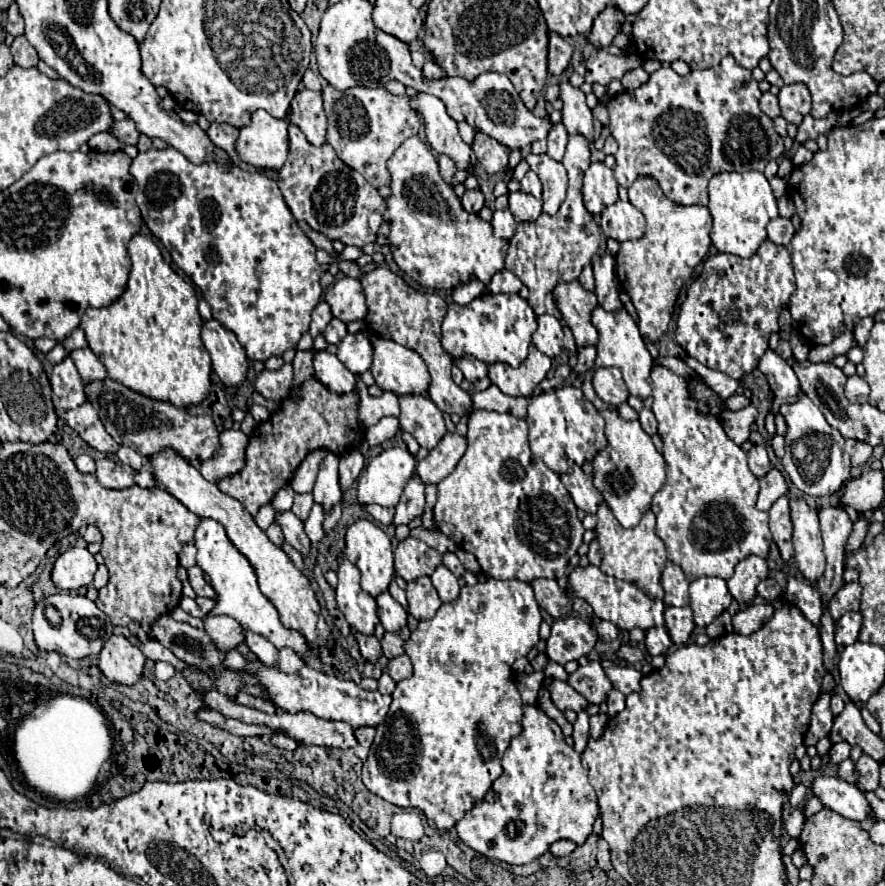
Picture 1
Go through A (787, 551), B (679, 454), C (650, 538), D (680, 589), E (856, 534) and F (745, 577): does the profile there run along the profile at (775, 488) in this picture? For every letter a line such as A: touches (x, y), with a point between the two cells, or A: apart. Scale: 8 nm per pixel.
A: touches (775, 502)
B: touches (757, 498)
C: apart
D: apart
E: apart
F: apart

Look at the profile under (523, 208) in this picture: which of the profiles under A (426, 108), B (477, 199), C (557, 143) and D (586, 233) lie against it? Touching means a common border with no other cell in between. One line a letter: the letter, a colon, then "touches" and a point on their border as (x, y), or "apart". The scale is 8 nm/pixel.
A: apart
B: apart
C: apart
D: touches (530, 220)

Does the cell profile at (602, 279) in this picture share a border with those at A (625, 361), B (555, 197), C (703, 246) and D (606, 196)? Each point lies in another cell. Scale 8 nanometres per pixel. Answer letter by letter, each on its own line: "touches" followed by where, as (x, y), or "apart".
A: touches (608, 309)
B: apart
C: touches (615, 269)
D: apart

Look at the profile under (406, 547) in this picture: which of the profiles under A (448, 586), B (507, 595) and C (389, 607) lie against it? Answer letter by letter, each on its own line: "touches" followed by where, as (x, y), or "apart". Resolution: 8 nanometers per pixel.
A: touches (435, 569)
B: apart
C: apart

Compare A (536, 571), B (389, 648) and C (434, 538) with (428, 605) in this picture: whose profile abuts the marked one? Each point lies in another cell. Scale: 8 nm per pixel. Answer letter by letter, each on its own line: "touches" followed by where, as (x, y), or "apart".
A: apart
B: apart
C: apart

